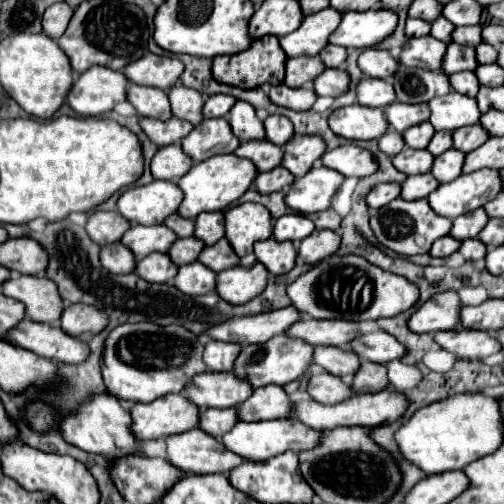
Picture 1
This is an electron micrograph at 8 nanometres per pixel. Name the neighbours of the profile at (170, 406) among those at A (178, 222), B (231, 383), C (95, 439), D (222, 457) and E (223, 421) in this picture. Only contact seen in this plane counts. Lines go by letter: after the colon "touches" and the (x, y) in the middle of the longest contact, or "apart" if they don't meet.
A: apart
B: touches (191, 401)
C: touches (131, 426)
D: touches (181, 433)
E: touches (198, 418)

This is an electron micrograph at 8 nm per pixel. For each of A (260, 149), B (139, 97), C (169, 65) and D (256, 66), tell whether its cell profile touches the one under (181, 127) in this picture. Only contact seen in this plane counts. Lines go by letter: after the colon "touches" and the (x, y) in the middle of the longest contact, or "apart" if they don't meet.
A: apart
B: touches (156, 119)
C: apart
D: apart

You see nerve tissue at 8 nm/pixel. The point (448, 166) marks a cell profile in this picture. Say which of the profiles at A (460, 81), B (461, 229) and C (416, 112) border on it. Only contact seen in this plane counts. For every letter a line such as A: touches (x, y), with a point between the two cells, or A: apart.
A: apart
B: apart
C: apart

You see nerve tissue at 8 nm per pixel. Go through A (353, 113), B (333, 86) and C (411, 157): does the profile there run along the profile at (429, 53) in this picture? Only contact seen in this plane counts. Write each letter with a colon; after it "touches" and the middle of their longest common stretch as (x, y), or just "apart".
A: apart
B: apart
C: apart

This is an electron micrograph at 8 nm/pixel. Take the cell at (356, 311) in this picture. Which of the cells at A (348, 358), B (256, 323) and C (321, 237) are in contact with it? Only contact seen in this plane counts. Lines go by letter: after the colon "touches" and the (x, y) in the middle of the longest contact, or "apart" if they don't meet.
A: apart
B: touches (298, 309)
C: touches (324, 259)

